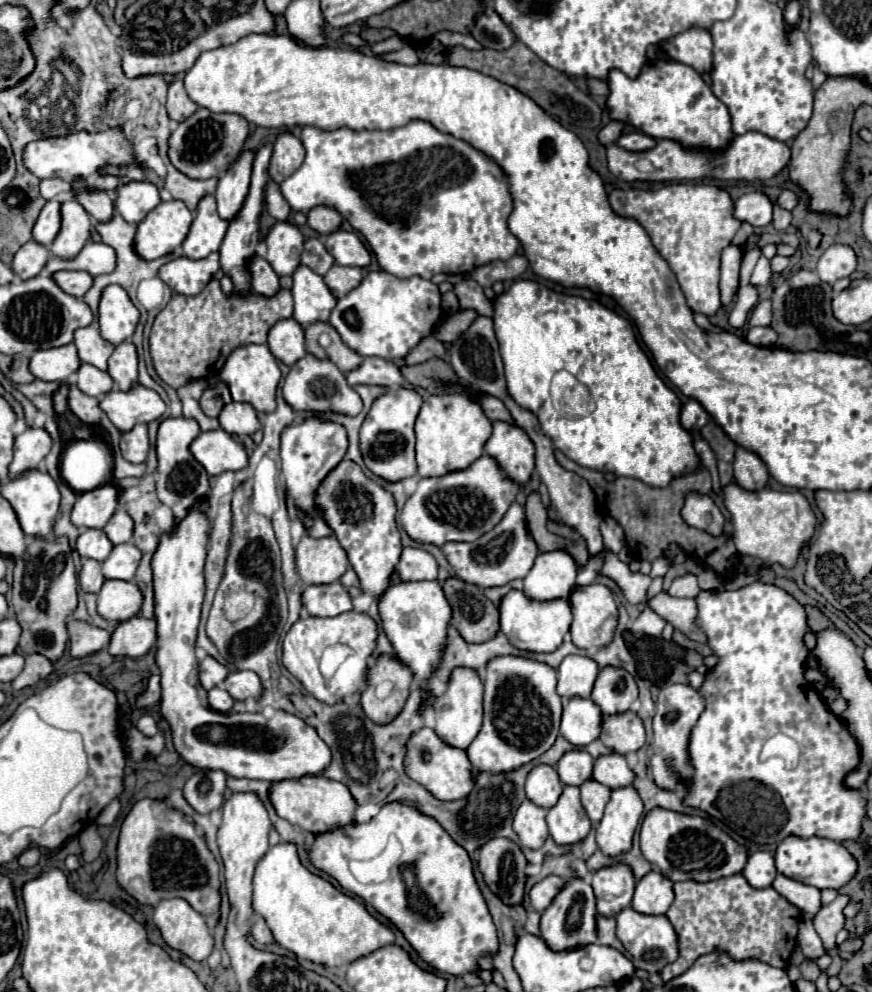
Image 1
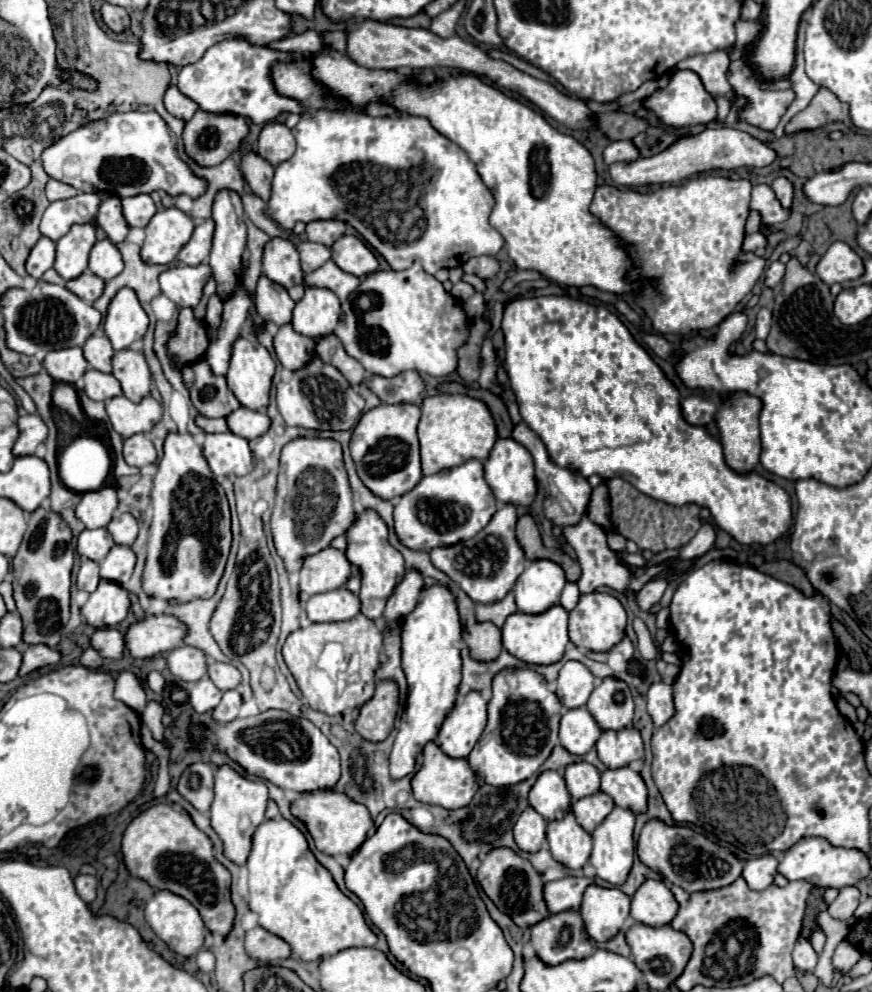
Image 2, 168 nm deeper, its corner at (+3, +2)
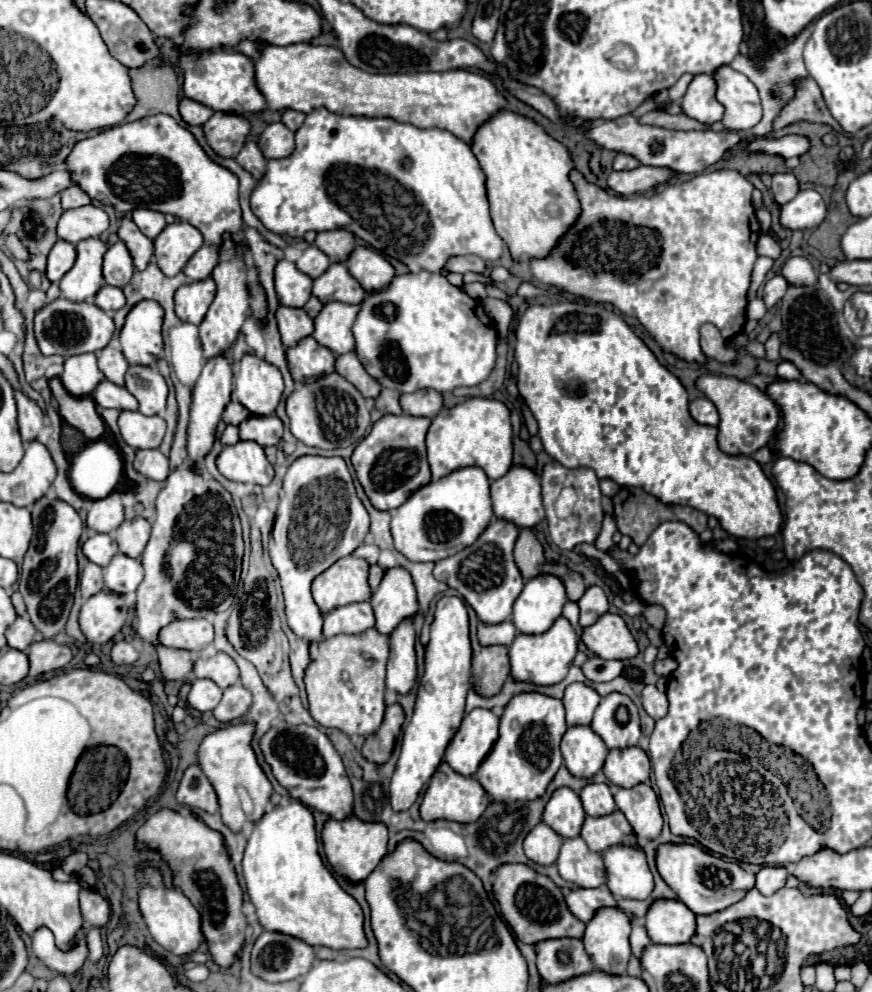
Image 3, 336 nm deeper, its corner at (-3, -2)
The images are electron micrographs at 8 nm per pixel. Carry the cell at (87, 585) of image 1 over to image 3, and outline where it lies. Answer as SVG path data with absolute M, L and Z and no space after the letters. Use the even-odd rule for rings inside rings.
M88 564L80 576L80 590L84 598L90 598L94 594L98 594L100 590L104 590L104 582L102 582L102 568L96 564Z

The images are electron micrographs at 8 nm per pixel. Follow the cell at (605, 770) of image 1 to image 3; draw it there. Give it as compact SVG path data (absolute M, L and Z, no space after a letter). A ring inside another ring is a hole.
M640 782L632 788L616 788L616 806L624 812L640 840L652 840L662 830L660 802L650 784Z

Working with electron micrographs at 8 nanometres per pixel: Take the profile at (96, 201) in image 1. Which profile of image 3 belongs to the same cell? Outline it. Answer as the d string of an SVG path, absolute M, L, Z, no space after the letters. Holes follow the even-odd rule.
M128 216L122 218L120 228L118 228L118 236L126 244L130 256L134 260L134 268L136 270L144 270L148 260L150 260L150 256L152 256L152 242L150 242L150 238L146 238Z

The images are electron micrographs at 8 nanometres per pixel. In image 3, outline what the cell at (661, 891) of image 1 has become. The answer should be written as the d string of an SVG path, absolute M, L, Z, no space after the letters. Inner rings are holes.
M658 898L646 912L646 932L656 944L690 942L696 928L694 912L682 900Z

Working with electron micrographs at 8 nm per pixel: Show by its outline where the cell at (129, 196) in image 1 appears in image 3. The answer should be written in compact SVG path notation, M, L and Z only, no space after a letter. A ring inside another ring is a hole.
M136 208L132 212L132 220L134 224L140 228L140 232L148 238L156 238L164 226L166 226L166 220L164 220L164 214L162 212L156 212L156 210L148 210L148 208Z

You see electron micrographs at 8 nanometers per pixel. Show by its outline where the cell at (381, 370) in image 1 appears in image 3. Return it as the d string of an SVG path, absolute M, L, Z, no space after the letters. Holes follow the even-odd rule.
M432 388L412 392L412 394L402 394L400 408L404 414L410 414L410 416L434 418L436 412L440 412L440 408L442 408L442 394Z

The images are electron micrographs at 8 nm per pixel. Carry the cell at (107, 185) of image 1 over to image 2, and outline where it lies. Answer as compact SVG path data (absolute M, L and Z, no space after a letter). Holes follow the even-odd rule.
M76 194L74 198L58 200L44 212L40 232L50 240L60 240L74 224L88 224L96 216L100 206L98 194Z

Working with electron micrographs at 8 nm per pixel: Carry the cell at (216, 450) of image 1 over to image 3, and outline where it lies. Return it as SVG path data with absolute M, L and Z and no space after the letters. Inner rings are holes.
M240 440L232 446L224 446L216 458L216 466L224 478L234 482L266 486L274 476L272 464L266 460L262 446L256 442Z

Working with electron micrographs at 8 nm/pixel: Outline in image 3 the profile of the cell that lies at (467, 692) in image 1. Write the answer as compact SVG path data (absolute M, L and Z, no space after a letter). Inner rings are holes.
M474 708L464 716L458 732L450 740L444 760L464 776L474 776L476 768L498 738L498 716L486 708Z

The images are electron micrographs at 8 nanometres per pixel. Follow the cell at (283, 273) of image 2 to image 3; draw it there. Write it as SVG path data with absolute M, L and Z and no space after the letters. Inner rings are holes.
M280 260L274 268L274 282L276 282L278 300L284 306L302 308L310 298L312 278L304 276L304 272L300 272L294 262Z

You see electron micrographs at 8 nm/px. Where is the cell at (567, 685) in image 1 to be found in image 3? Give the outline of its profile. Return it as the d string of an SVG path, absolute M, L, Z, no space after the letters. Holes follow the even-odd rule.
M574 682L566 688L562 702L568 724L590 724L592 714L600 704L600 694L582 682Z

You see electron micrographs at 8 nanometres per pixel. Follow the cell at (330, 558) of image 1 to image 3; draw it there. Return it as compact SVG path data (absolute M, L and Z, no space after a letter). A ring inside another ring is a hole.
M350 554L316 576L312 582L312 596L318 608L330 612L332 608L366 600L370 594L368 568L370 564L366 560Z

